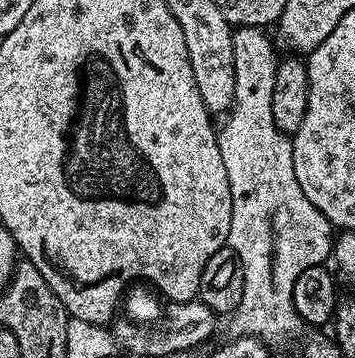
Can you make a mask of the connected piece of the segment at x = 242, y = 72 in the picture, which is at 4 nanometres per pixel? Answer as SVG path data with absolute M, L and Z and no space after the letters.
M240 27L235 32L233 62L235 63L235 105L226 113L223 128L218 129L219 149L225 162L225 174L229 178L229 190L233 198L233 218L229 222L227 244L241 258L245 274L245 290L241 302L230 313L232 333L235 336L255 336L264 342L283 340L301 328L297 310L293 306L293 285L301 270L320 267L323 259L333 252L333 225L305 198L297 174L293 174L292 137L273 122L273 78L277 55L271 40L263 28Z

